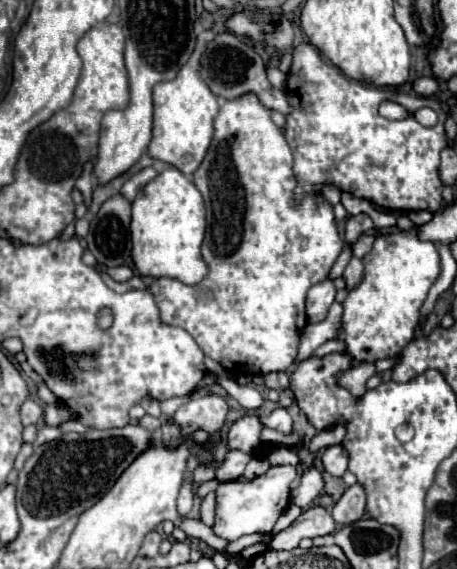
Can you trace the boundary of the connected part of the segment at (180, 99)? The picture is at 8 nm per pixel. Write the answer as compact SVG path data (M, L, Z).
M203 30L197 36L197 48L191 56L191 60L179 70L175 80L169 82L159 82L153 88L153 138L149 142L147 154L155 160L167 162L175 168L179 168L183 174L193 174L213 136L213 118L219 112L219 100L217 96L209 90L209 86L201 80L199 76L199 56L205 50L205 44L213 40L211 30Z

